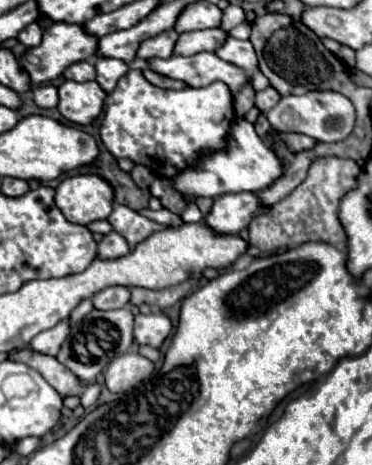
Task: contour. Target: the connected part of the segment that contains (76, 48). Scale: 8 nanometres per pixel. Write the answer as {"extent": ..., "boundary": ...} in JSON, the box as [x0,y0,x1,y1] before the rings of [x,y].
{"extent":[22,23,98,85],"boundary":[[[54,23],[50,29],[44,31],[42,43],[38,47],[30,47],[22,55],[22,69],[28,73],[30,85],[42,85],[42,83],[58,79],[64,73],[64,69],[70,67],[70,63],[78,63],[78,61],[86,61],[94,57],[96,45],[98,45],[98,39],[88,35],[80,25]]]}

